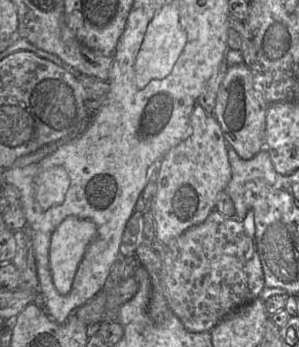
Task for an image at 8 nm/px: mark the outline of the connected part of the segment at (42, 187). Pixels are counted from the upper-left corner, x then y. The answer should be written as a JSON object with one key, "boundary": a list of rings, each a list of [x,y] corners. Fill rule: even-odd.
{"boundary":[[[54,166],[36,176],[36,202],[42,209],[50,209],[62,204],[70,185],[70,177],[65,168]]]}

